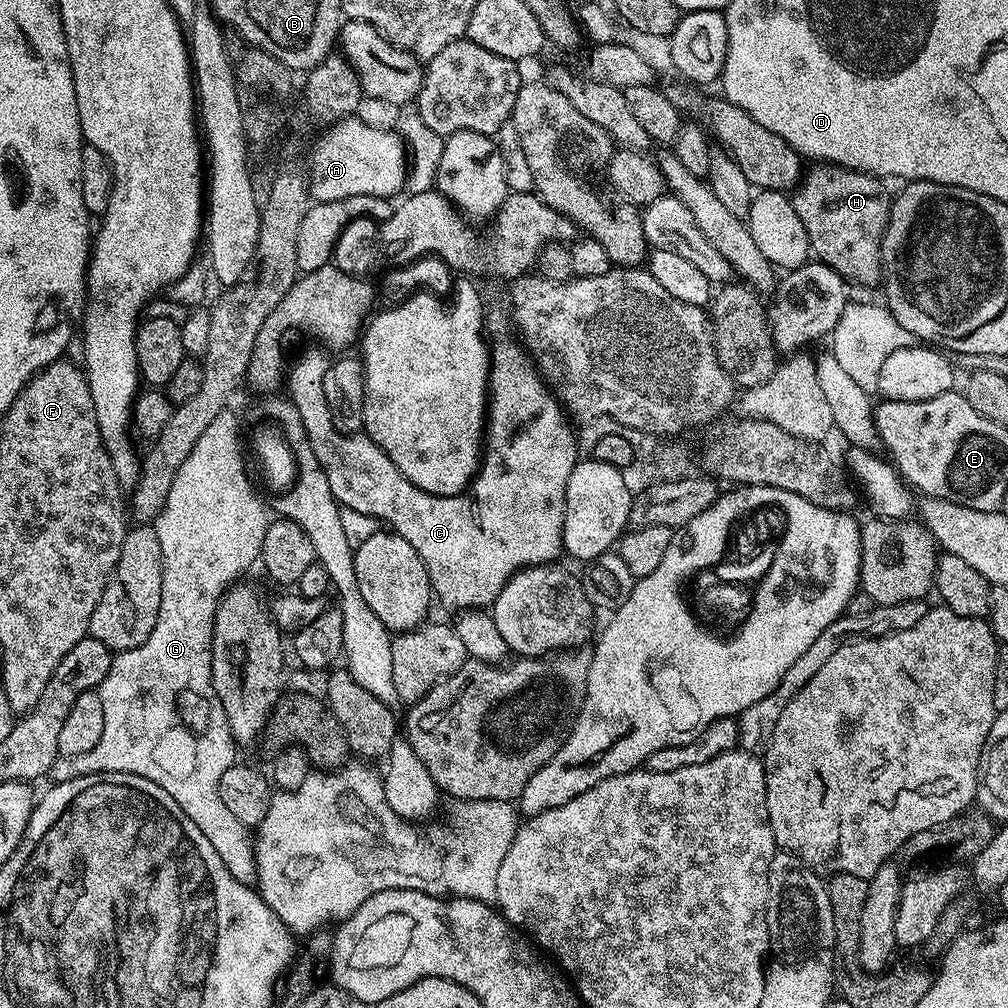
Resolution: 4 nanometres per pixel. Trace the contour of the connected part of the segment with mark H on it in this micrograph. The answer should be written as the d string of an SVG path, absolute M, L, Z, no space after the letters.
M829 162L815 165L813 180L801 179L790 199L802 226L806 226L808 247L817 261L830 266L845 281L856 284L876 284L882 280L880 237L888 225L889 197L879 179Z

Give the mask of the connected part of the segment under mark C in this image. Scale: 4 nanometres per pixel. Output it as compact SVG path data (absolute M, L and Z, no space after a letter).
M489 315L486 332L490 337L490 367L486 400L486 443L482 448L479 472L470 487L459 496L435 496L423 492L400 473L387 454L367 434L345 434L334 426L322 378L330 363L327 351L308 348L286 372L287 395L298 408L310 447L325 471L330 490L340 508L370 514L378 522L384 520L391 531L397 532L422 558L432 583L435 599L456 610L476 610L491 605L502 586L515 572L533 564L551 564L564 552L564 511L566 482L572 467L578 463L578 436L568 423L561 403L544 383L536 361L528 355L523 343L514 335L509 317Z

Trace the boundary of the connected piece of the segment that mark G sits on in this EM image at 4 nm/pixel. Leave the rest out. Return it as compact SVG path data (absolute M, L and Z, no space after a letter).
M231 407L222 410L210 426L202 433L202 438L194 442L194 450L186 454L186 462L178 466L170 494L166 494L164 509L157 514L154 527L161 543L162 588L161 606L157 621L150 636L136 649L117 651L112 657L112 665L106 678L99 686L102 698L102 714L106 714L106 726L98 746L86 750L86 754L58 758L52 764L50 773L55 783L61 784L79 776L120 772L138 774L150 778L187 816L196 822L198 830L206 834L210 846L218 850L218 858L234 874L234 878L245 882L256 875L256 850L254 836L249 825L238 822L229 808L223 804L218 794L222 774L229 766L237 763L238 745L232 739L232 731L218 702L218 694L212 681L212 631L216 606L233 582L253 563L259 561L262 550L262 534L266 534L270 523L270 512L265 501L256 497L248 476L244 473L244 456L240 453L240 420L232 413Z

